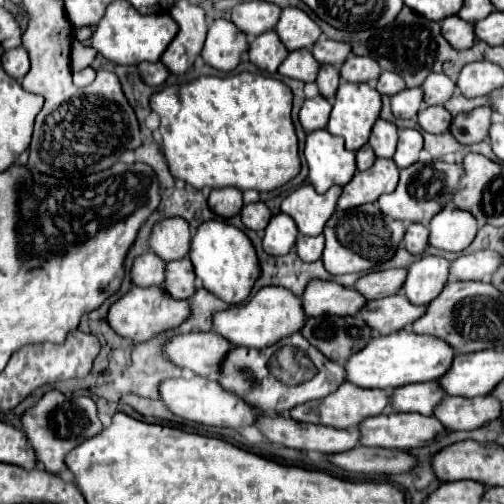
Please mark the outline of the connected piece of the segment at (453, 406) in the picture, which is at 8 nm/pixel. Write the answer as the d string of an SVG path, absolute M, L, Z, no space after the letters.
M491 395L485 397L443 397L441 405L433 411L433 415L443 423L449 431L471 431L499 415L499 401Z

